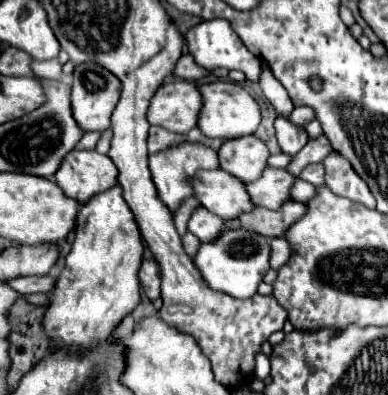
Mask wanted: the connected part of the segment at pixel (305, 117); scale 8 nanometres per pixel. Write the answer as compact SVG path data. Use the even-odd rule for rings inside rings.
M294 108L290 114L290 122L296 126L306 126L314 120L314 112L310 108Z

